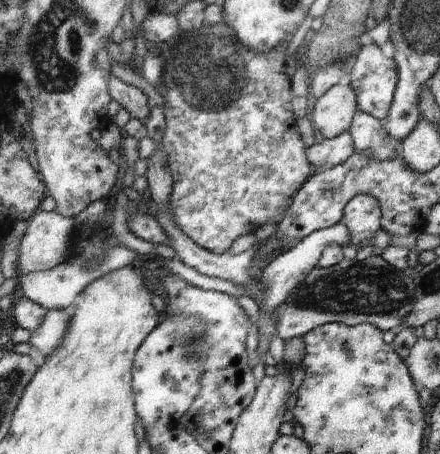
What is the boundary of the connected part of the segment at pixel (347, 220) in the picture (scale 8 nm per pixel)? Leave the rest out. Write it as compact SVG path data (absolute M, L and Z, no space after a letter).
M358 194L344 205L341 222L348 230L350 243L359 247L370 242L374 233L381 228L380 218L376 199L370 195Z

